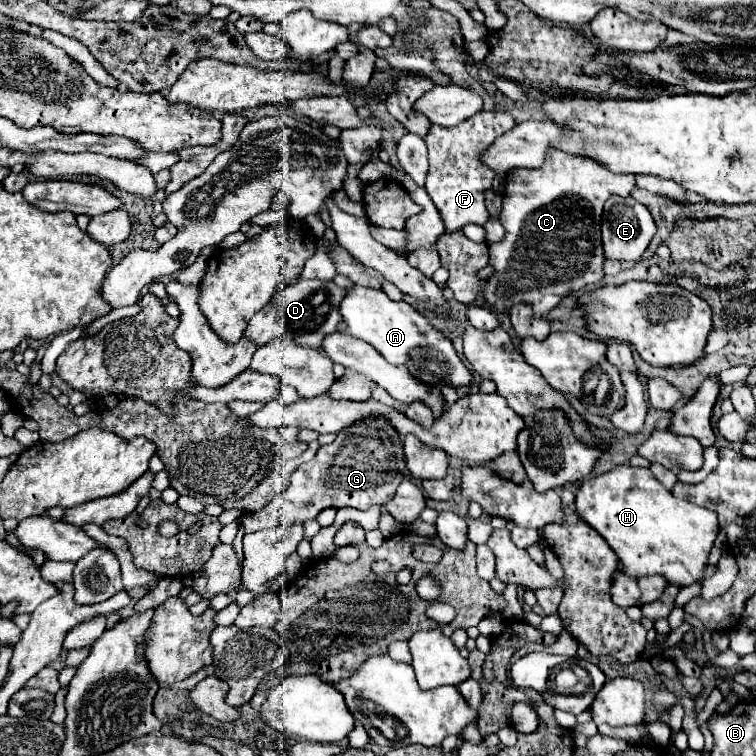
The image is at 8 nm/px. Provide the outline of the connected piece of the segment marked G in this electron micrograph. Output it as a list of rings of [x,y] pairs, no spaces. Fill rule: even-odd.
[[[365,419],[341,431],[333,443],[321,445],[315,457],[291,475],[285,491],[281,491],[281,495],[275,495],[275,499],[261,511],[243,517],[241,525],[247,533],[259,529],[275,529],[279,525],[289,529],[291,525],[317,517],[317,513],[327,507],[355,507],[367,511],[371,505],[377,505],[381,511],[379,531],[383,533],[383,537],[391,537],[401,529],[401,523],[391,517],[391,513],[385,509],[385,503],[395,495],[399,483],[405,479],[405,473],[407,467],[403,443],[397,431],[393,431],[393,427],[385,423],[385,419]]]

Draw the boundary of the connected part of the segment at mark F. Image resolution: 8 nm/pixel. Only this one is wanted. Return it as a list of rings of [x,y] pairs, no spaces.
[[[481,111],[471,119],[463,121],[455,127],[439,127],[431,125],[429,135],[425,137],[429,149],[429,173],[425,191],[433,199],[443,223],[445,233],[457,233],[467,223],[483,225],[489,219],[485,209],[485,191],[491,189],[493,171],[479,161],[479,153],[485,151],[499,135],[509,131],[515,125],[515,119],[505,113],[487,113]]]

